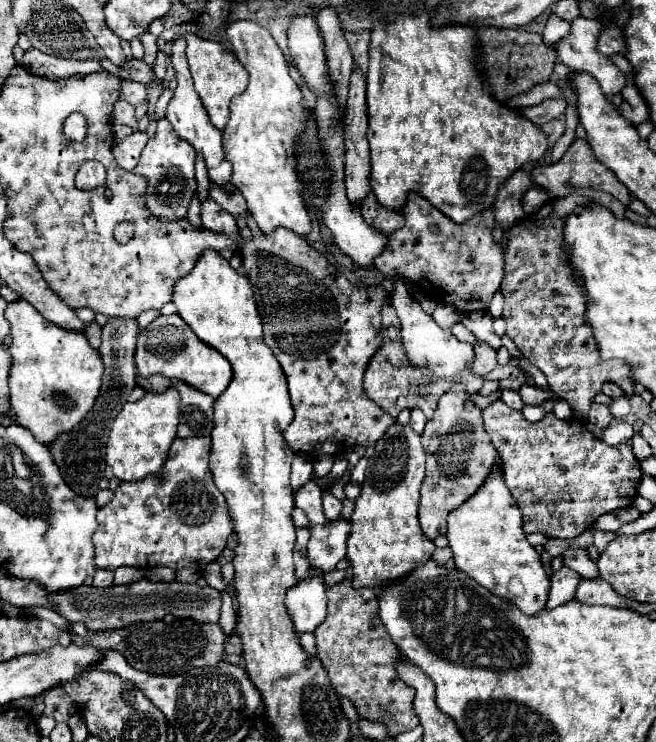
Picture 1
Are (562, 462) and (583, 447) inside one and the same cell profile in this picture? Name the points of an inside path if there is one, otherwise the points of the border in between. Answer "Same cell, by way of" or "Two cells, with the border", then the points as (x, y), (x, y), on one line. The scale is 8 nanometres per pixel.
Same cell, by way of (581, 452)

